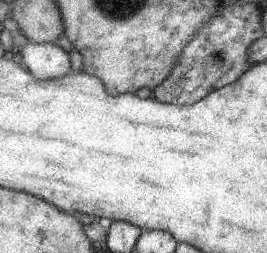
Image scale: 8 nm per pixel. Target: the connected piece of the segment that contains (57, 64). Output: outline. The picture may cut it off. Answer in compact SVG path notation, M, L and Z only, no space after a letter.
M27 40L20 61L37 78L56 79L72 70L72 56L54 43L36 43Z

